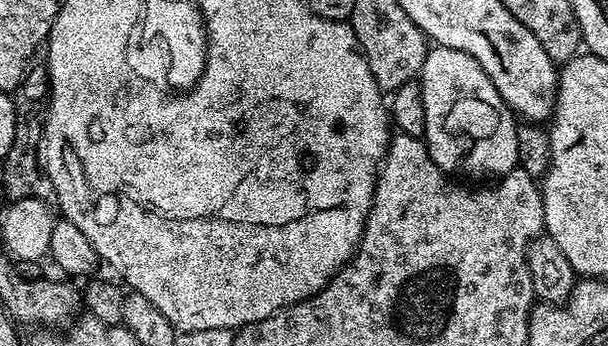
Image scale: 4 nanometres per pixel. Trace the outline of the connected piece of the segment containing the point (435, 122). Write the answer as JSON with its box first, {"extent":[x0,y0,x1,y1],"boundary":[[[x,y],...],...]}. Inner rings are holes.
{"extent":[421,46,519,177],"boundary":[[[432,46],[423,62],[421,84],[425,101],[423,135],[433,161],[442,171],[456,176],[502,177],[516,170],[519,161],[516,116],[501,93],[497,93],[493,81],[489,81],[485,69],[469,53]]]}

